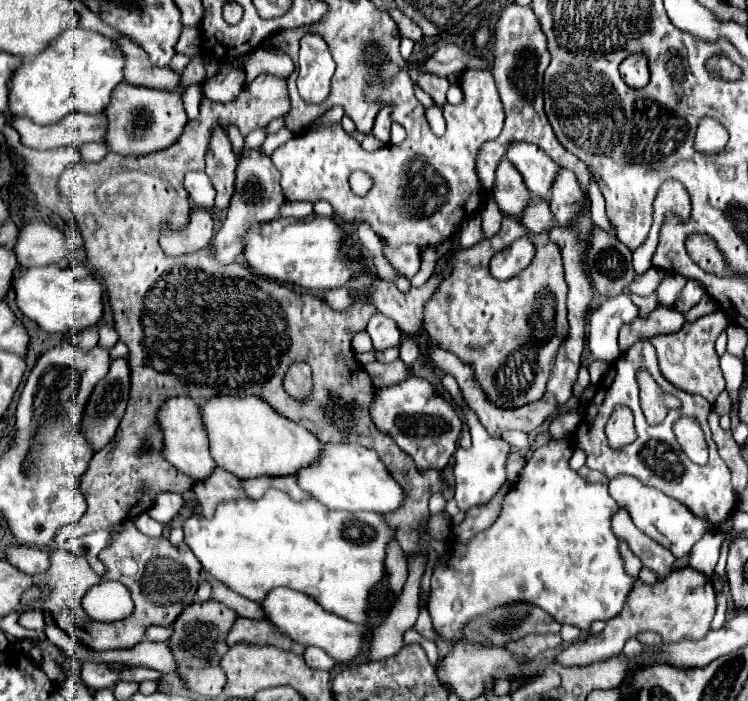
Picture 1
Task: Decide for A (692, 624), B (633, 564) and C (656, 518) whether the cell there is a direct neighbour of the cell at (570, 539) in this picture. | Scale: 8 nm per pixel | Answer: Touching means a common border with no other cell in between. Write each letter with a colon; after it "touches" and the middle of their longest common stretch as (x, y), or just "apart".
A: touches (624, 604)
B: touches (623, 562)
C: touches (611, 497)

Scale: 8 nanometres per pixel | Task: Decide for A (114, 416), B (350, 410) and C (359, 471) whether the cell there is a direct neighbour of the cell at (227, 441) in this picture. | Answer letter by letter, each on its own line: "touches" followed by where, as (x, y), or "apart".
A: apart
B: touches (271, 408)
C: touches (313, 463)

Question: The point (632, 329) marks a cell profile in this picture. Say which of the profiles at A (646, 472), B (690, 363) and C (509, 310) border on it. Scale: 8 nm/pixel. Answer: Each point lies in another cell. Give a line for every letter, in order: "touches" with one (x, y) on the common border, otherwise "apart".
A: touches (635, 342)
B: touches (670, 332)
C: apart

